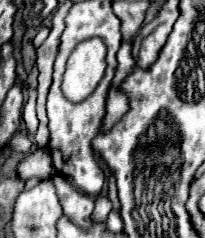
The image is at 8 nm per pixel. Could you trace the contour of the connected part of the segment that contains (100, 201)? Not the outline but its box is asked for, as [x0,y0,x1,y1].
[92,194,112,222]

